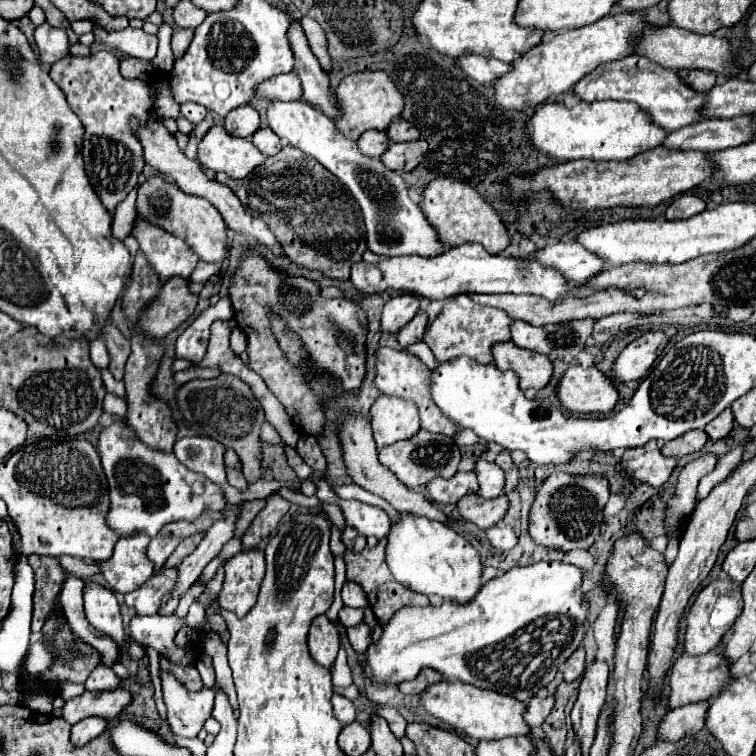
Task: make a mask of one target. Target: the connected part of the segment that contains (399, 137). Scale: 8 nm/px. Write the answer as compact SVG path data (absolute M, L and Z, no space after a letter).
M393 122L387 130L387 136L389 136L389 142L409 142L409 140L417 140L419 138L419 132L413 124L409 122Z

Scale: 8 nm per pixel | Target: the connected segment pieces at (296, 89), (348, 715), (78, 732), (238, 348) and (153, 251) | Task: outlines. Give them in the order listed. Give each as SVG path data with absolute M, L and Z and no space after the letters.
M295 72L271 76L255 88L255 98L261 100L299 100L301 94L301 82Z
M333 694L333 712L335 712L335 718L337 718L341 724L351 724L351 722L355 720L353 702L347 700L345 696Z
M85 718L71 726L71 742L75 746L85 746L89 740L97 738L105 730L103 718Z
M235 328L231 332L231 348L233 348L233 352L239 352L239 354L247 348L247 340L245 340L245 332L243 330Z
M143 216L135 218L131 236L135 236L135 240L139 242L139 250L159 276L161 284L175 276L187 280L199 264L199 256L185 244L183 238L151 224Z

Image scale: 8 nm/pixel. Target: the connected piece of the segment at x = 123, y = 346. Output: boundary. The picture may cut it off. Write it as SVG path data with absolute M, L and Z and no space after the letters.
M107 322L103 326L103 336L105 336L105 344L107 344L107 352L111 356L109 362L109 370L115 376L115 380L123 378L123 368L125 362L131 354L131 342L117 330L117 326L113 326L111 322Z

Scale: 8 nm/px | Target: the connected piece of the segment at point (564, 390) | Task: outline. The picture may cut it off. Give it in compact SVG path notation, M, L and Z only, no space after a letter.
M571 366L555 390L569 414L607 414L617 404L617 390L597 368Z

